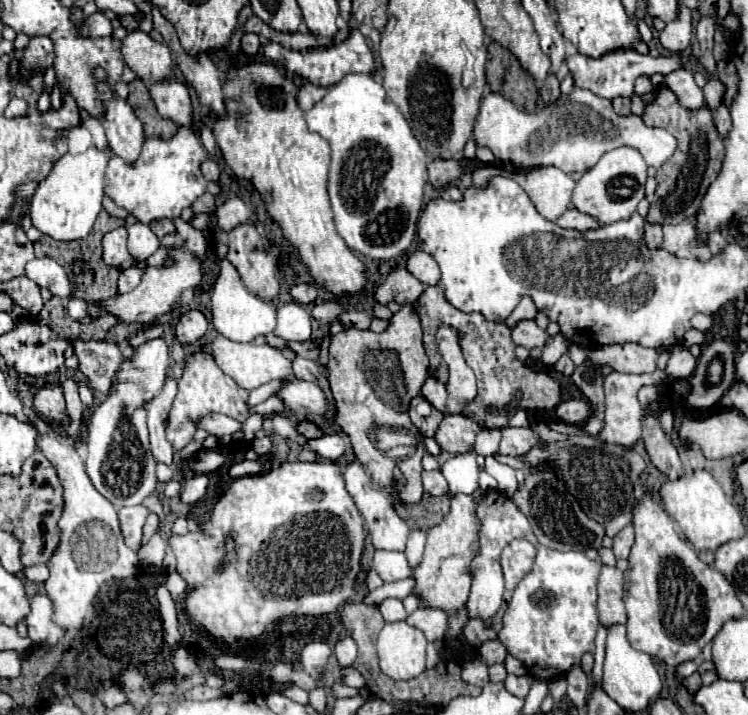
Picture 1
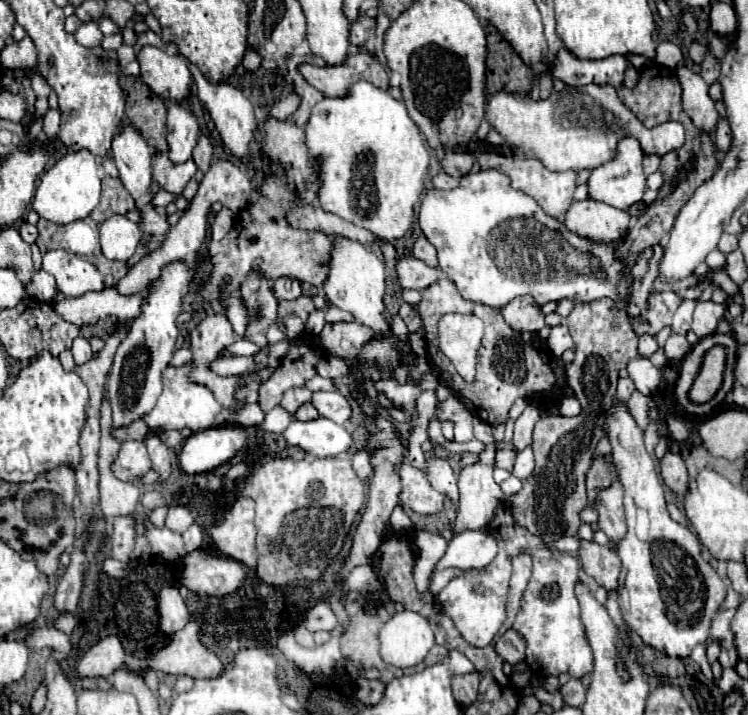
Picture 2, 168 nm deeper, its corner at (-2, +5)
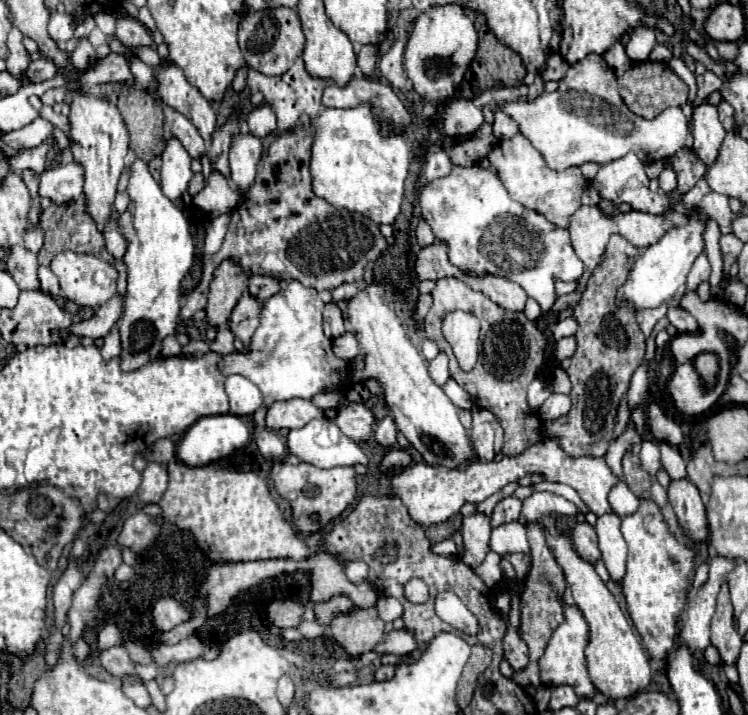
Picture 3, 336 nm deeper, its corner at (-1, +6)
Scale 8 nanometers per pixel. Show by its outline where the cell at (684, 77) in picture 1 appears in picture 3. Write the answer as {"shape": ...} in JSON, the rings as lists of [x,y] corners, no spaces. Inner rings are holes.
{"shape":[[[702,100],[694,108],[694,150],[704,160],[704,164],[712,164],[716,160],[716,152],[720,150],[720,144],[724,140],[726,130],[722,128],[718,120],[716,106],[712,106],[708,100]]]}

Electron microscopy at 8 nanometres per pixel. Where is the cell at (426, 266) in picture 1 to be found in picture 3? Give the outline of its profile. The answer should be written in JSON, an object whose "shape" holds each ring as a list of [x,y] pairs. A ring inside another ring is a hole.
{"shape":[[[420,220],[418,222],[418,226],[416,226],[416,240],[418,240],[418,244],[420,244],[420,248],[426,248],[426,246],[432,246],[434,244],[434,236],[432,236],[432,230],[428,228],[428,224],[424,222],[424,220]]]}

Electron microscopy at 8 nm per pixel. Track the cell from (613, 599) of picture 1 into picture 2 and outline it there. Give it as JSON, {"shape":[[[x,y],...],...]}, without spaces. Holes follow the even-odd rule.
{"shape":[[[579,541],[579,559],[583,571],[593,577],[599,585],[603,585],[607,591],[617,589],[617,577],[621,571],[621,561],[615,551],[595,543],[595,541]]]}

